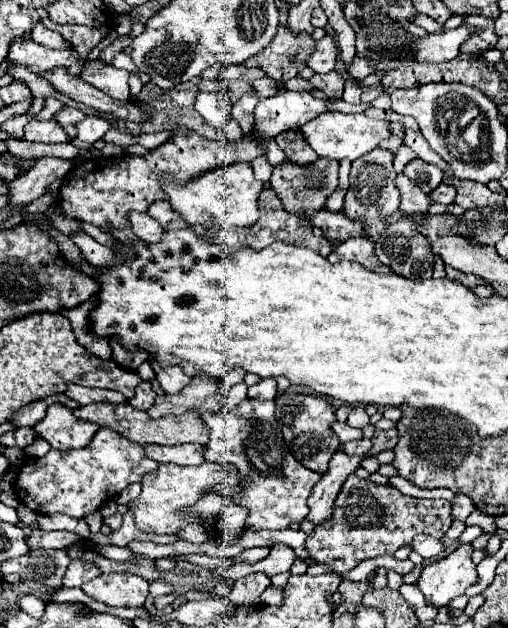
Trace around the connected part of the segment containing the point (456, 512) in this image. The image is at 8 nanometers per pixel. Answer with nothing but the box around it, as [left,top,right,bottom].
[452,495,474,521]

